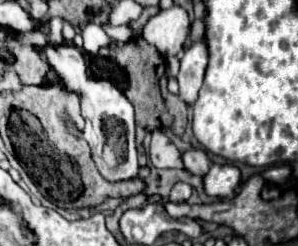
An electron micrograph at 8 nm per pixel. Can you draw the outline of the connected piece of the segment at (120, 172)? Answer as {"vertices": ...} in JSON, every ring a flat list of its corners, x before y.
{"vertices":[[73,44,45,46,41,50,41,54,51,64,51,68,61,76,65,88,69,88,81,96,81,116,85,118,85,128,81,130,81,136,89,142,95,166,99,168,101,176,109,182,127,180,129,170,139,170,131,102,109,80,95,80,87,74,83,54,77,46,73,46]]}

